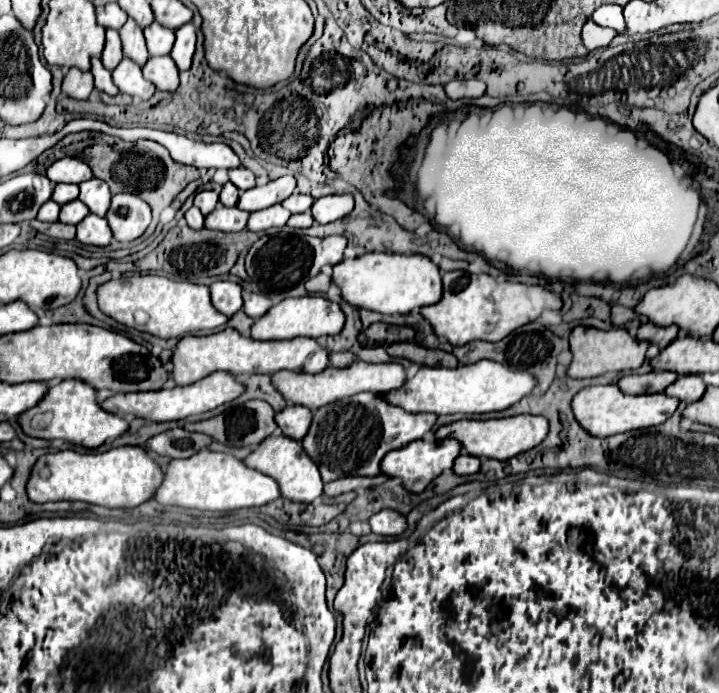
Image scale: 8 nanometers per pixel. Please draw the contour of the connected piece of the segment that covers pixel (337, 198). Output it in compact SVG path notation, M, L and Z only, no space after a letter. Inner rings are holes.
M328 195L314 201L312 215L318 223L332 223L346 217L352 209L354 209L352 195Z

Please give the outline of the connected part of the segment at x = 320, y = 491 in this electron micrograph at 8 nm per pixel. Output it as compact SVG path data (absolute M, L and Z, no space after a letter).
M270 435L244 461L248 467L254 467L266 475L272 475L272 479L276 479L276 483L280 485L282 497L286 499L300 501L300 503L314 503L324 497L324 481L320 479L320 471L316 463L312 463L310 455L304 451L302 443L296 439L288 439L286 435Z

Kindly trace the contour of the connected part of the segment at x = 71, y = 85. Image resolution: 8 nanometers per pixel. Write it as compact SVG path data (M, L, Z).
M78 67L70 69L62 83L62 93L74 99L88 99L94 89L94 79L90 71L80 71Z

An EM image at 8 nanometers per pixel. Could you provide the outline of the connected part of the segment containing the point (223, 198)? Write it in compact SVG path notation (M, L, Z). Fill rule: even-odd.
M230 181L220 191L220 203L226 207L234 207L238 203L238 197L240 197L240 189L236 185L232 185Z

